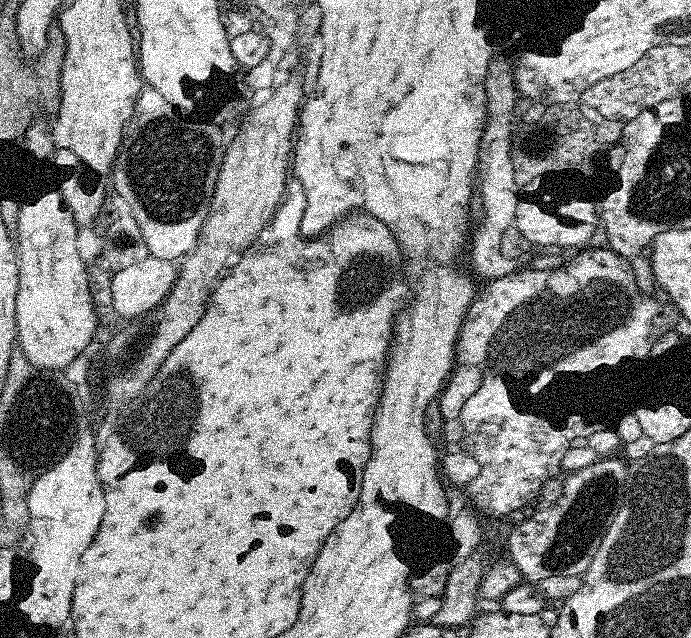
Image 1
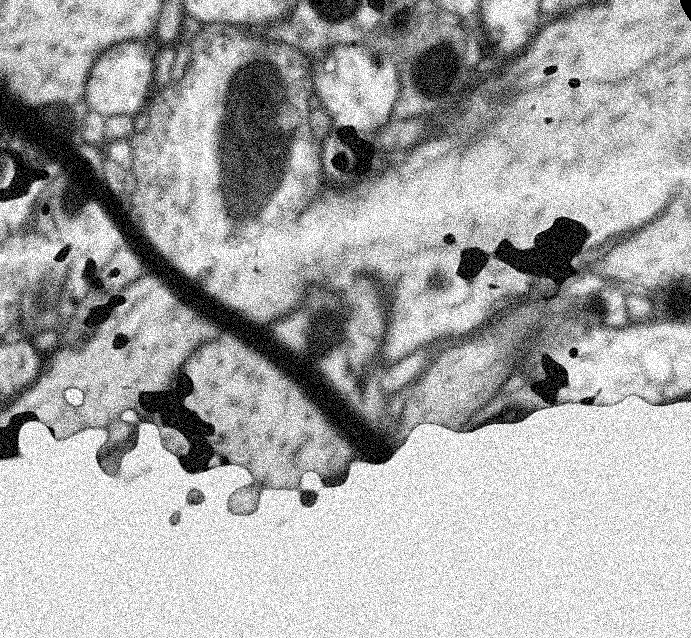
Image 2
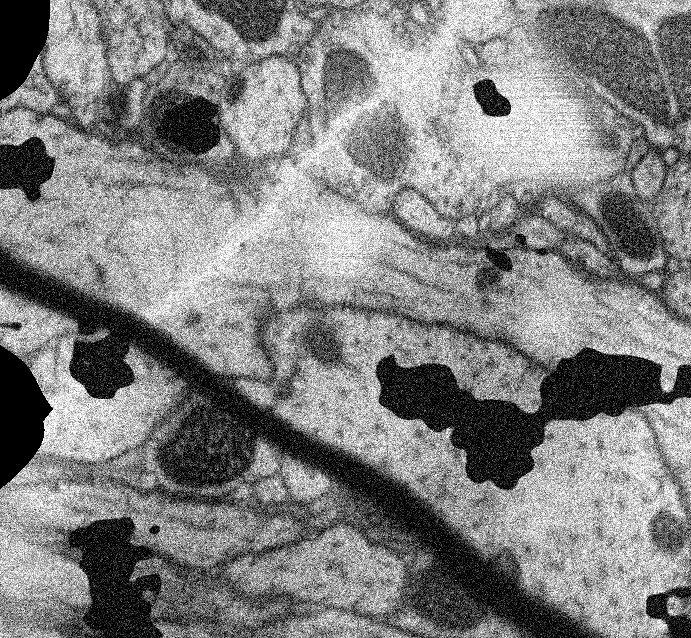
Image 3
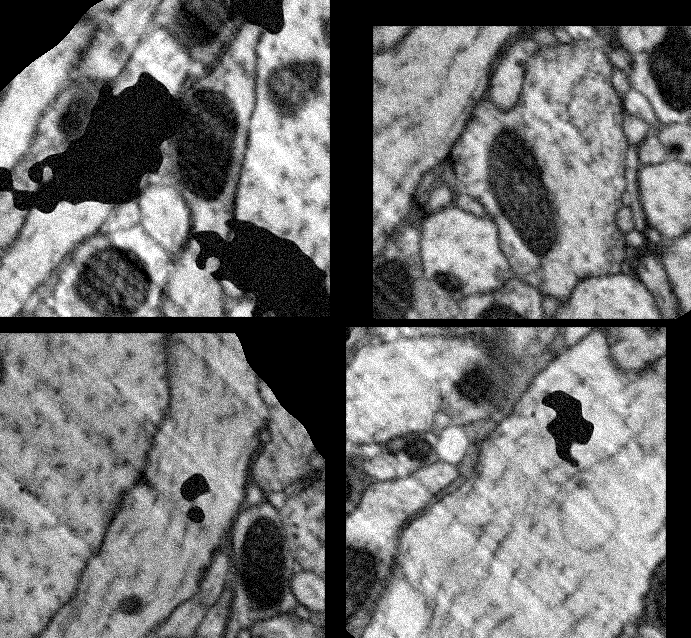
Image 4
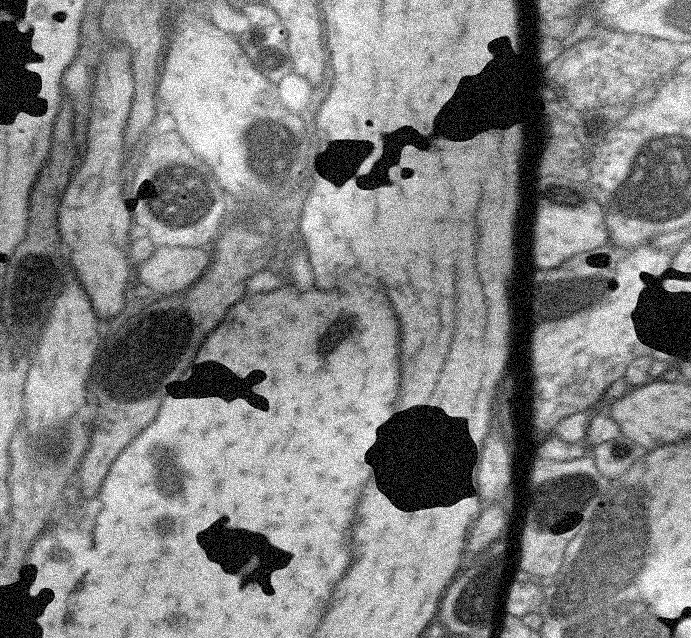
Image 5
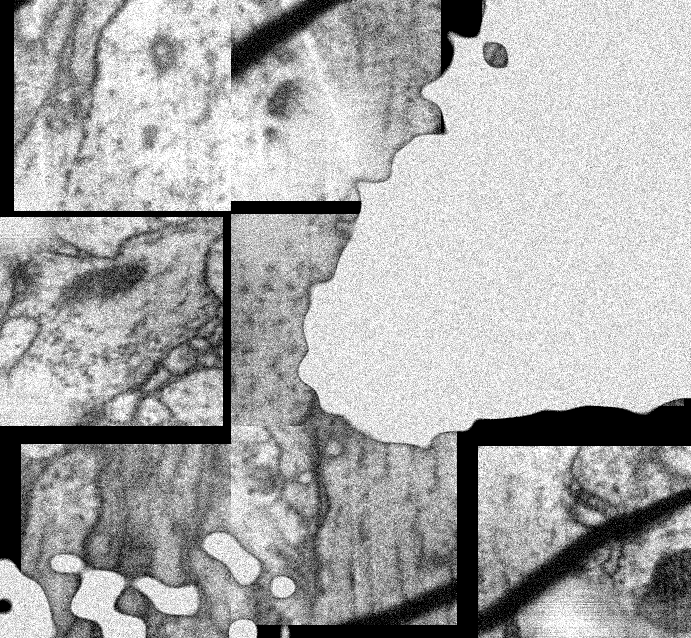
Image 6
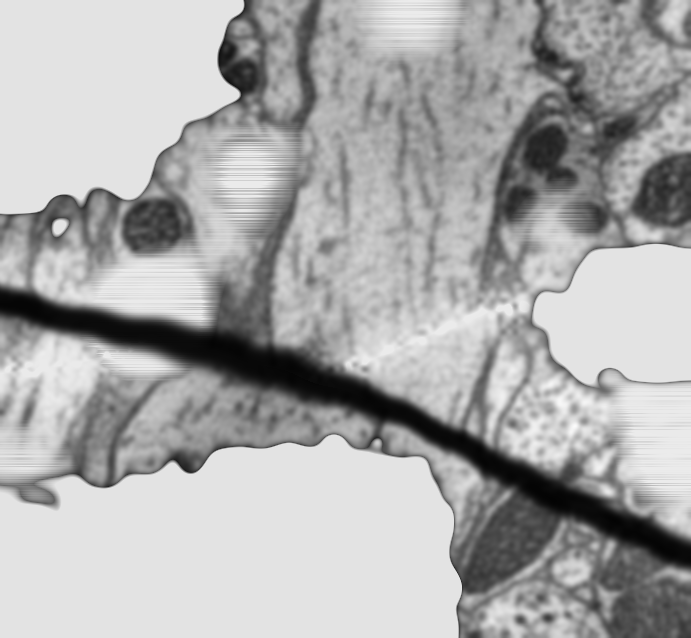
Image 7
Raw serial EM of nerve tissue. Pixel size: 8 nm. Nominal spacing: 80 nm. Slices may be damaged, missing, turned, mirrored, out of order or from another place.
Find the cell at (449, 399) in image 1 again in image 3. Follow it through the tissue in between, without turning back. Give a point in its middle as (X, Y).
(412, 206)

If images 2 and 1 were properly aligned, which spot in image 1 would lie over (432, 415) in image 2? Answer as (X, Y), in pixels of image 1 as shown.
(235, 226)

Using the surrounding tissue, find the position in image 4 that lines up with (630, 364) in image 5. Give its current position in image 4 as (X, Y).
(621, 213)

